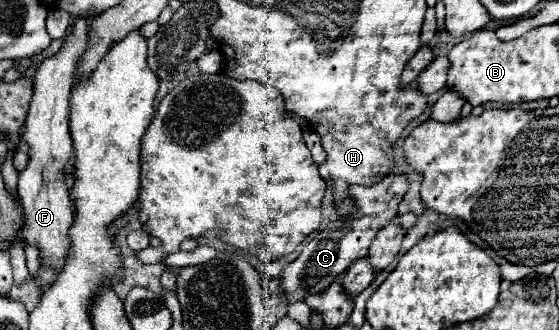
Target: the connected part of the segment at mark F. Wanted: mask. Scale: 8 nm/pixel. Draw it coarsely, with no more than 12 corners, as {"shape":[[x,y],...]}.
{"shape":[[88,24],[34,74],[18,180],[22,236],[56,276],[74,208],[70,86]]}

